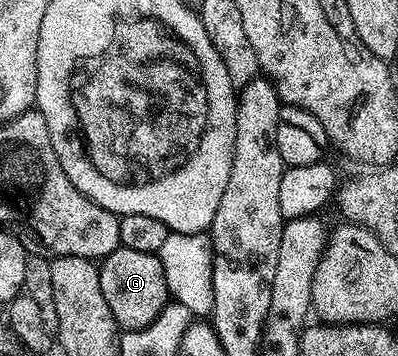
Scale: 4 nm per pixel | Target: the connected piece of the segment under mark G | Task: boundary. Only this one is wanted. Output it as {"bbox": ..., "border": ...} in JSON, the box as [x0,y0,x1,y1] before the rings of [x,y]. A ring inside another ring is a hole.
{"bbox":[98,246,171,329],"border":[[[120,246],[101,261],[98,273],[100,290],[104,290],[108,310],[112,310],[114,321],[123,329],[147,328],[165,310],[171,299],[164,278],[164,266],[157,254],[140,254],[140,250]]]}

